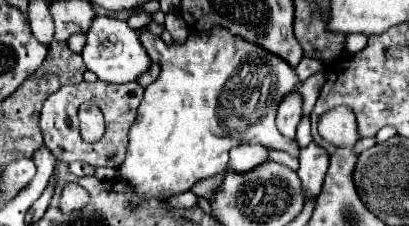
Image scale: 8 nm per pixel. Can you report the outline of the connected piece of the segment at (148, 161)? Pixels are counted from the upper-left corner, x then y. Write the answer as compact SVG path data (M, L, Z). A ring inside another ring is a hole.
M220 25L212 27L208 33L190 33L184 43L168 45L150 33L140 35L140 39L148 57L154 63L160 63L160 75L144 91L138 117L128 135L128 153L118 169L118 177L134 185L140 197L168 199L170 195L188 191L198 179L222 173L228 165L228 151L240 143L260 143L264 147L286 151L292 157L298 157L298 143L280 135L274 123L280 103L286 95L294 93L296 85L300 83L294 67L290 67L282 57L240 35L228 33L228 29Z

